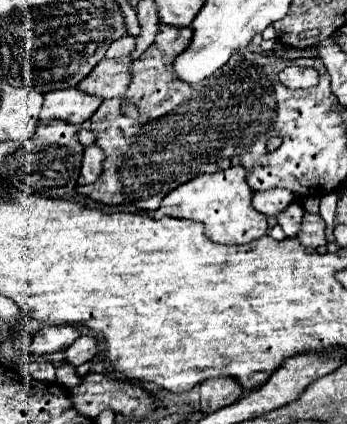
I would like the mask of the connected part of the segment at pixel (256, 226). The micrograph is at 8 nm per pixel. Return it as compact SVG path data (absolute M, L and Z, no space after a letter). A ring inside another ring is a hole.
M230 167L226 171L218 171L214 175L200 175L198 179L190 179L190 183L182 183L182 187L176 187L164 197L160 209L150 213L150 217L178 217L200 221L206 225L206 235L212 241L242 245L264 237L268 231L266 215L258 213L252 207L252 195L254 191L246 183L244 167Z

